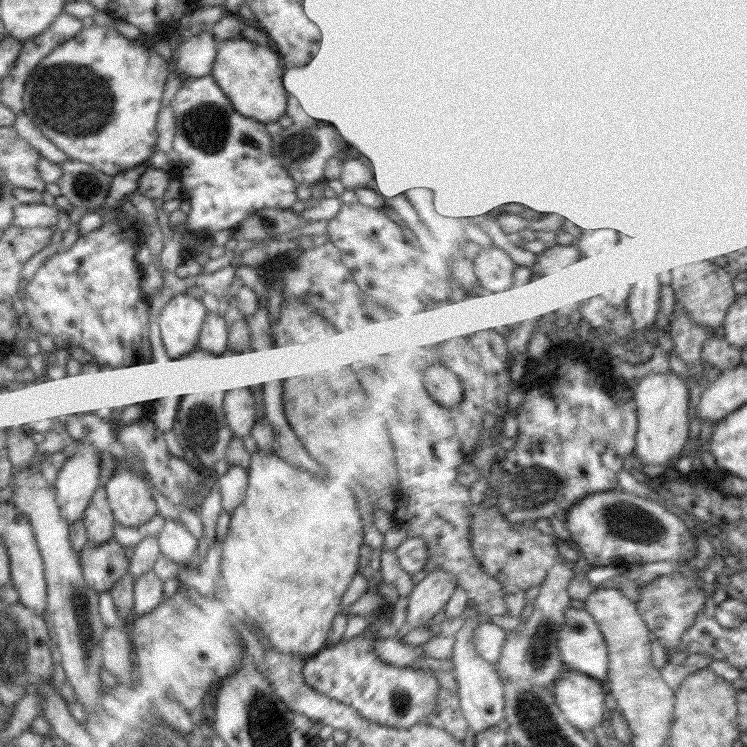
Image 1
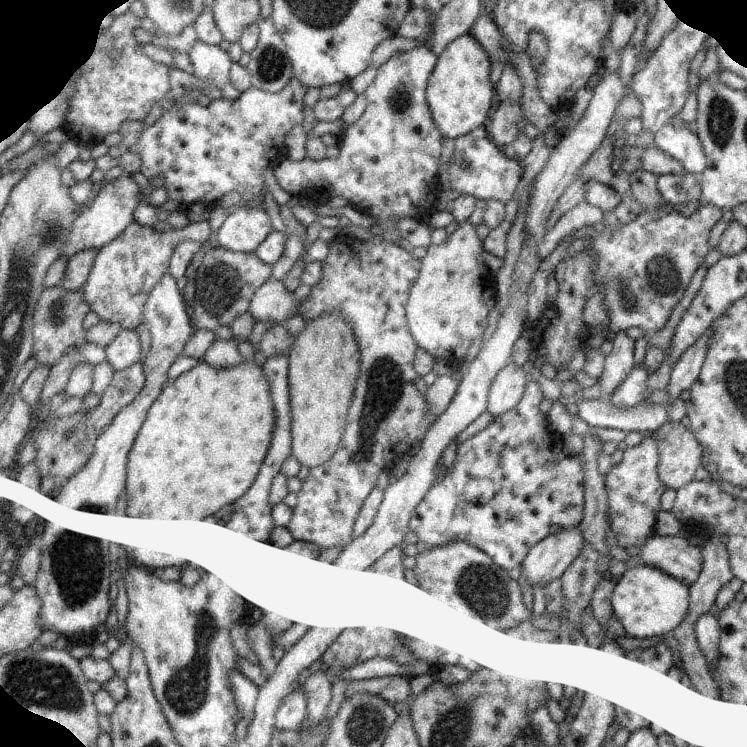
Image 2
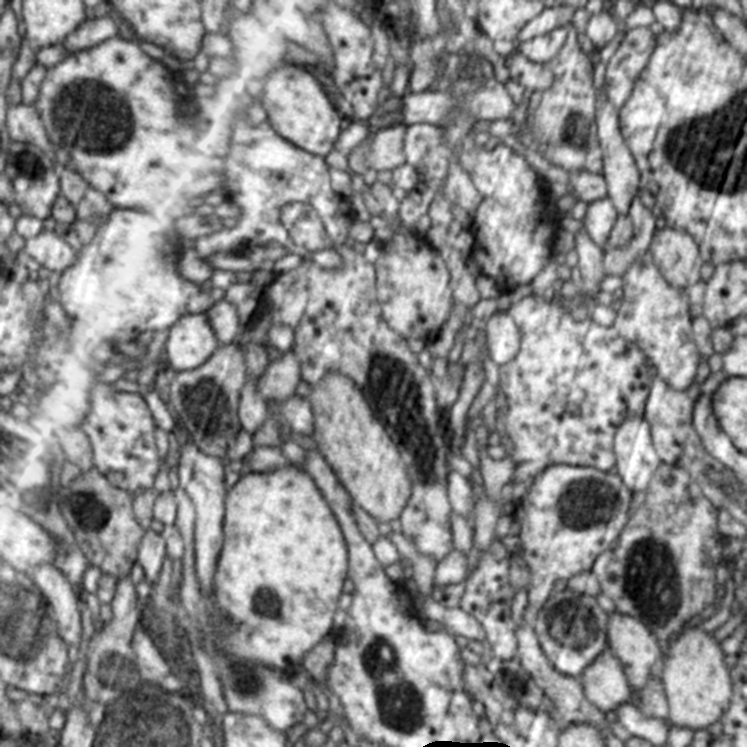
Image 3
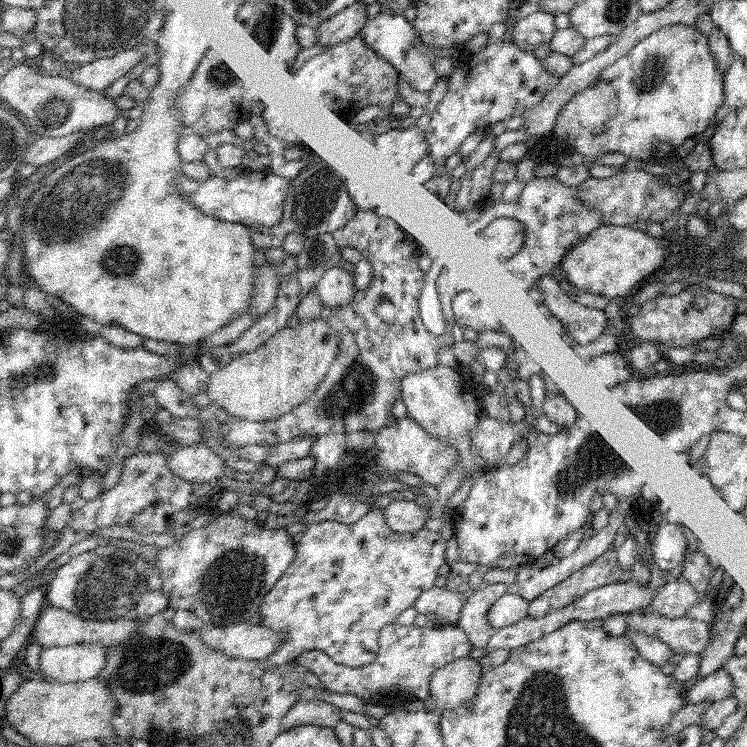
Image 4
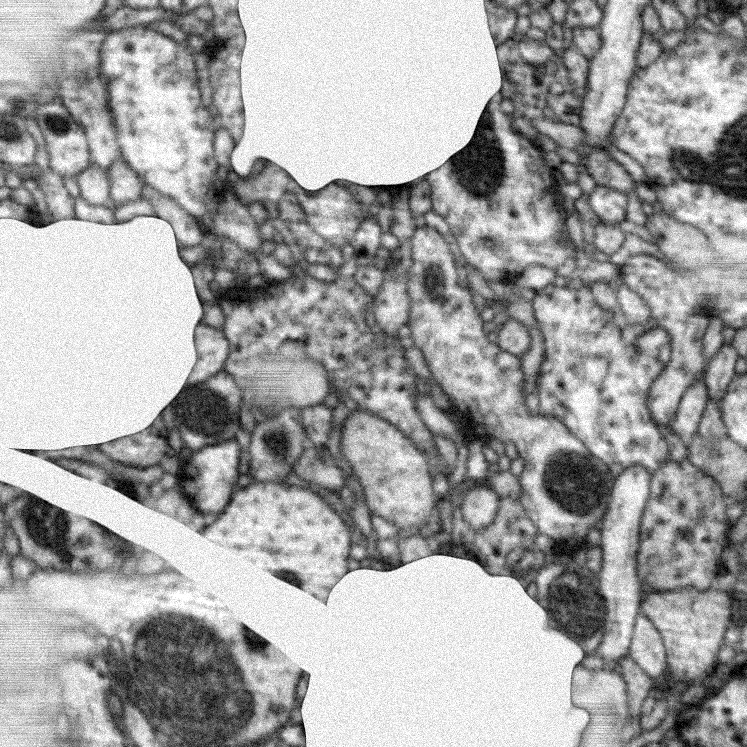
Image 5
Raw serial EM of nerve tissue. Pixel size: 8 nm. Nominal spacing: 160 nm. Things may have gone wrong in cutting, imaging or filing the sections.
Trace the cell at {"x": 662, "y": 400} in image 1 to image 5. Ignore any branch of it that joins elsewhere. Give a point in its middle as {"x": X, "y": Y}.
{"x": 618, "y": 582}

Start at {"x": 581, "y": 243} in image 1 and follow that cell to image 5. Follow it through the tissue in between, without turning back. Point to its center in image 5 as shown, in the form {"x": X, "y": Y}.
{"x": 610, "y": 205}

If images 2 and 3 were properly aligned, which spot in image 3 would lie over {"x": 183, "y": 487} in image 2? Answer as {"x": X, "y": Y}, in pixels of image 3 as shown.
{"x": 297, "y": 588}

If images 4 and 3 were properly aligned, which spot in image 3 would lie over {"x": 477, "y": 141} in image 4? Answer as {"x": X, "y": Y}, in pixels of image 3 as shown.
{"x": 189, "y": 266}

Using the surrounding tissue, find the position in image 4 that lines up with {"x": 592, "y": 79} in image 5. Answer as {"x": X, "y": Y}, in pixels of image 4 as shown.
{"x": 637, "y": 602}

